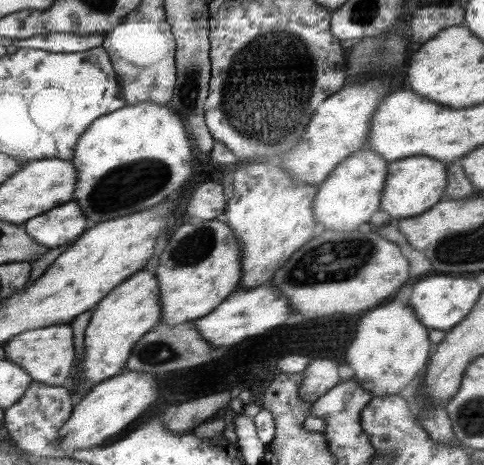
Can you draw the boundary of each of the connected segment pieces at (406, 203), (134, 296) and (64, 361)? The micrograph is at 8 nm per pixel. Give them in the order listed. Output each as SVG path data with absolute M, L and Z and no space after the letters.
M426 156L392 161L389 176L386 177L386 194L382 194L382 210L392 218L410 218L430 210L440 202L446 188L446 166Z
M142 270L118 286L100 304L87 330L88 351L81 367L81 380L90 391L102 382L124 374L135 342L160 322L160 294L161 287L156 275Z
M60 324L28 330L6 344L5 358L28 370L35 381L54 386L68 386L74 376L77 346L74 326Z

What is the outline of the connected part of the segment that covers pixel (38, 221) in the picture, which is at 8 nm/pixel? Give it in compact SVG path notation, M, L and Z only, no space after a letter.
M75 200L29 220L24 226L37 242L50 249L76 243L89 230L86 210Z

